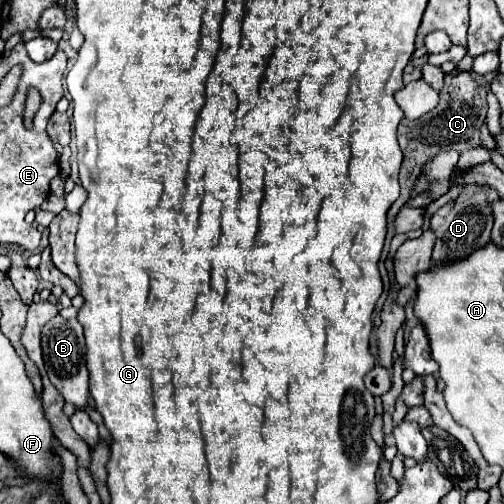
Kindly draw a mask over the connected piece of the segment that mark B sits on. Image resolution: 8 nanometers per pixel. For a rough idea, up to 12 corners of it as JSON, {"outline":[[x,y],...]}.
{"outline":[[57,314],[41,330],[51,384],[87,404],[83,328]]}

